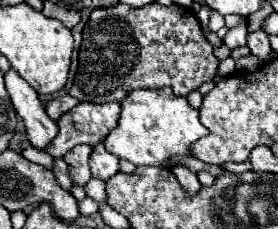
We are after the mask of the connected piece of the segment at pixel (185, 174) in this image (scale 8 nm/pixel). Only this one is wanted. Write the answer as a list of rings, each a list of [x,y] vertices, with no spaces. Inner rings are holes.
[[[176,165],[176,167],[172,169],[172,173],[176,175],[176,179],[180,181],[180,185],[182,185],[190,195],[198,193],[198,189],[202,187],[202,185],[200,185],[200,181],[198,181],[198,177],[196,177],[196,173],[192,173],[192,171],[190,171],[190,169],[186,169],[186,167]]]

